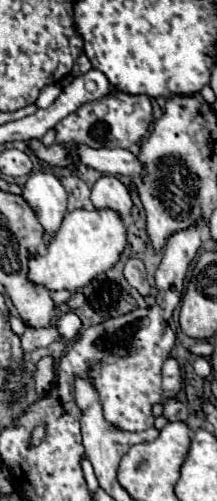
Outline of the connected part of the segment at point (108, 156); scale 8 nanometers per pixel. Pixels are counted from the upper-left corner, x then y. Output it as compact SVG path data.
M77 146L75 150L81 158L81 164L95 168L101 174L121 174L121 176L129 176L131 180L141 180L145 174L143 162L139 162L139 158L129 150L123 148L93 150L89 146Z

